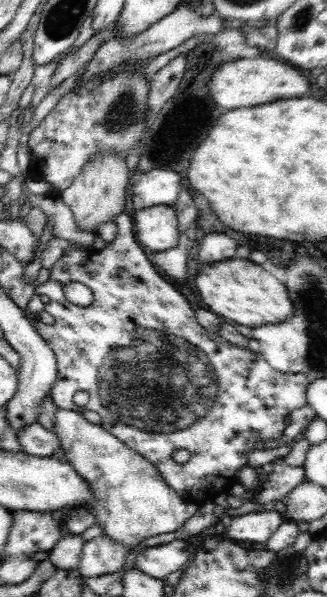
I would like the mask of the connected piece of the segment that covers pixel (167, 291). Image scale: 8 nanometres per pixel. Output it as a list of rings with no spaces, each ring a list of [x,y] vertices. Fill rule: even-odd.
[[[127,213],[118,214],[114,218],[115,224],[117,224],[118,232],[117,236],[113,238],[112,242],[107,243],[105,250],[93,250],[93,258],[103,258],[103,260],[85,260],[85,262],[79,262],[77,264],[77,249],[67,247],[62,256],[49,268],[50,275],[46,282],[36,286],[35,294],[31,296],[31,300],[27,302],[25,306],[25,314],[31,321],[31,324],[37,329],[37,332],[41,335],[41,338],[51,347],[54,353],[56,353],[56,367],[57,376],[51,384],[50,395],[53,397],[53,402],[59,409],[68,411],[77,411],[83,413],[85,410],[91,410],[91,412],[97,412],[101,416],[101,427],[111,434],[114,434],[116,438],[125,444],[128,448],[138,452],[139,456],[143,456],[150,464],[153,464],[154,468],[157,468],[159,475],[163,478],[163,481],[167,486],[179,496],[183,501],[193,503],[199,507],[203,506],[205,500],[213,500],[217,494],[209,494],[209,492],[221,492],[227,491],[229,487],[234,486],[235,474],[241,469],[241,466],[248,464],[248,456],[253,452],[253,444],[257,440],[269,440],[269,438],[282,438],[282,434],[285,431],[285,416],[293,412],[296,408],[301,408],[307,405],[305,400],[305,388],[309,384],[309,378],[306,374],[301,372],[297,374],[279,372],[275,370],[267,361],[258,353],[255,354],[248,349],[241,349],[227,340],[219,337],[217,333],[209,332],[197,322],[192,297],[190,294],[181,291],[173,282],[169,281],[163,274],[161,274],[150,260],[150,255],[144,250],[136,240],[136,234],[134,230],[133,219]],[[69,282],[81,282],[89,289],[91,289],[93,300],[89,306],[75,306],[71,304],[64,293],[64,288]],[[45,310],[49,312],[55,319],[54,325],[47,325],[41,323],[37,319],[38,312]],[[79,390],[85,390],[89,392],[89,403],[84,407],[77,407],[73,403],[73,396],[75,392]],[[185,449],[191,452],[191,458],[186,464],[177,464],[173,460],[173,452],[175,450]]]

